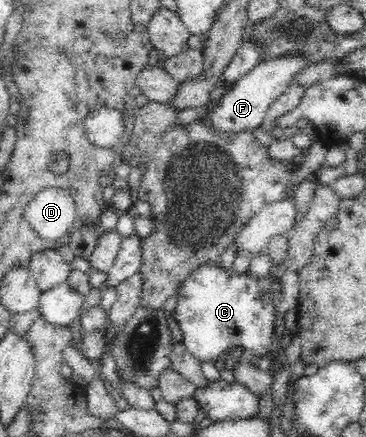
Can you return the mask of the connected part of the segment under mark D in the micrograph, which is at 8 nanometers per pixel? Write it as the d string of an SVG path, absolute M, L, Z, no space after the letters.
M65 188L42 189L24 207L24 219L30 233L54 244L70 233L76 217L75 204L72 194Z

